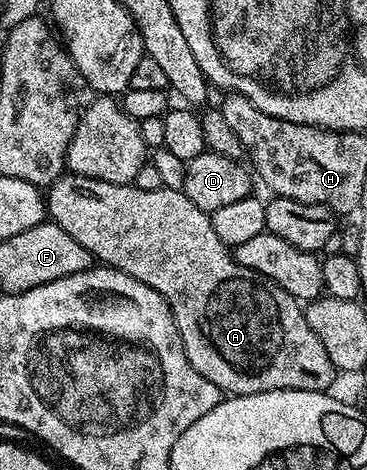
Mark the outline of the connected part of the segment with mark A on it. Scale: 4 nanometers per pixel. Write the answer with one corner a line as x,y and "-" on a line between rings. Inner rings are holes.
65,172
61,174
58,181
47,187
46,214
69,236
74,236
74,240
78,240
78,244
82,244
82,248
86,248
91,252
97,263
126,272
130,276
134,276
134,280
142,280
142,284
154,288
154,292
158,292
164,297
172,313
174,324
178,328
186,358
190,360
190,364
195,370
202,376
206,376
206,380
210,380
210,384
217,386
225,395
261,394
262,392
274,392
275,390
318,390
324,392
329,389
328,385
338,377
338,371
332,365
330,356
326,356
326,348
322,344
322,340
318,340
318,336
314,336
314,328
310,328
310,324
306,324
306,316
301,303
287,294
274,280
270,280
266,276
238,264
235,253
225,246
222,240
218,240
218,232
214,232
210,214
203,211
202,208
196,207
194,201
188,199
184,191
162,189
146,192
134,184
94,180
90,176

